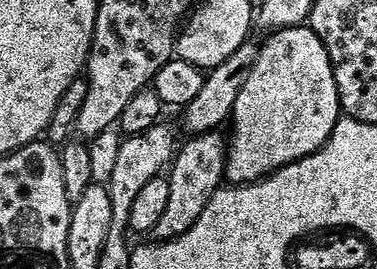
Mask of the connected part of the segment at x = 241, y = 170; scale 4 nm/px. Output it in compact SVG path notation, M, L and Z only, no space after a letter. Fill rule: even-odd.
M306 25L274 31L268 38L271 39L269 39L267 43L262 43L262 45L259 46L259 54L256 56L253 68L249 72L249 76L241 88L241 94L237 96L235 110L231 113L230 121L233 125L230 127L230 130L232 129L231 134L229 133L226 176L226 181L230 183L231 186L245 186L253 182L261 182L264 178L267 178L270 174L275 174L281 168L285 168L294 162L299 162L302 158L307 158L311 154L316 154L316 152L318 152L318 150L333 136L333 128L339 123L341 117L337 80L333 72L333 64L329 60L329 52L325 48L323 41Z

